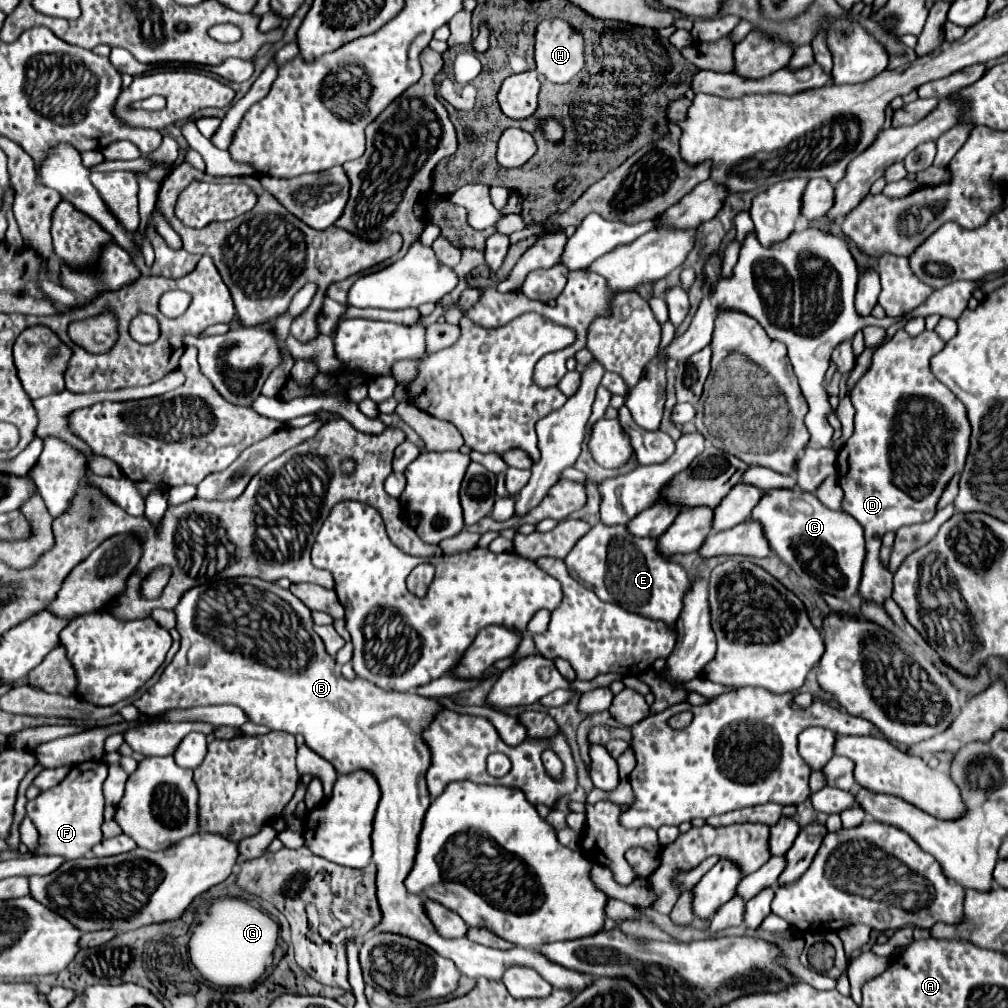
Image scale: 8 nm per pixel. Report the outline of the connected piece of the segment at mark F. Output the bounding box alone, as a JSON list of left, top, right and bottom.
[26,761,108,859]

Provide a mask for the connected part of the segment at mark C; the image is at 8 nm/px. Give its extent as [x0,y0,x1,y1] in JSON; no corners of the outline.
[750,489,866,599]

